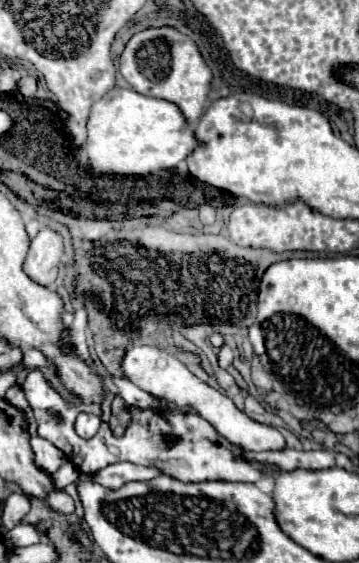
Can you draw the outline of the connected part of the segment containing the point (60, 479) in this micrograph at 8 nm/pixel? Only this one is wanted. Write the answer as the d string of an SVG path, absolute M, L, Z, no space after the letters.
M66 461L54 475L52 475L52 481L54 481L54 487L56 489L64 489L66 485L70 485L72 481L76 481L80 477L80 471L70 463Z

